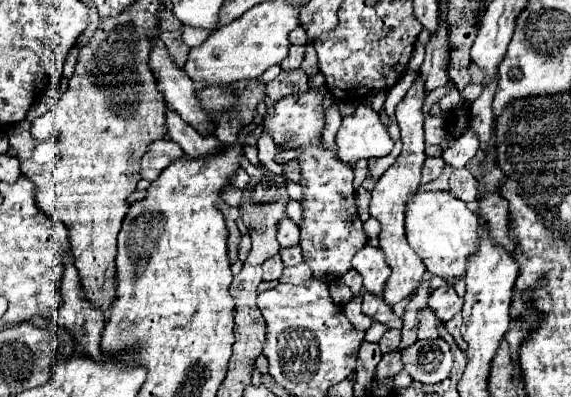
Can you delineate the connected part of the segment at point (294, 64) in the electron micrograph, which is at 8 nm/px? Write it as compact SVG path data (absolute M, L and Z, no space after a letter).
M290 46L290 54L279 65L283 70L299 68L306 52L306 46Z

